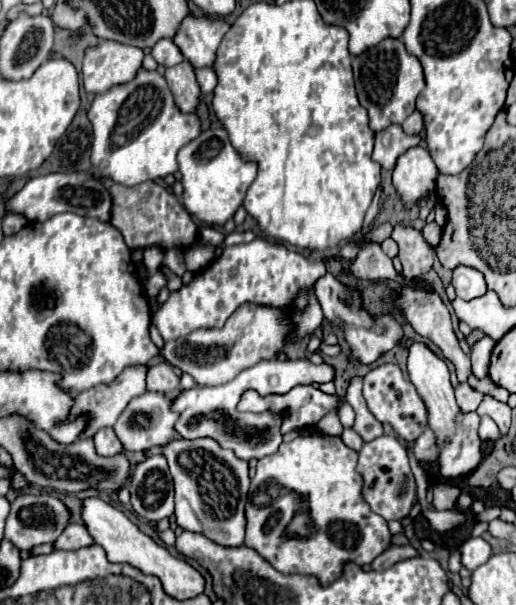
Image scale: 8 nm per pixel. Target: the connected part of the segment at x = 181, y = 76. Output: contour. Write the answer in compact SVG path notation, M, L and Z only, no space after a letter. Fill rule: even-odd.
M184 60L176 66L166 68L164 76L168 78L168 84L172 86L172 92L174 92L174 98L176 98L176 104L180 106L180 110L184 110L184 112L196 110L198 98L200 98L200 88L196 82L194 66L188 60Z

